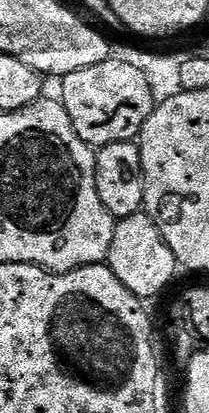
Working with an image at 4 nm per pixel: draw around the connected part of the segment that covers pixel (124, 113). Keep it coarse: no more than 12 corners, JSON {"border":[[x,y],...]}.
{"border":[[117,59],[66,74],[58,97],[93,147],[136,141],[154,108]]}

